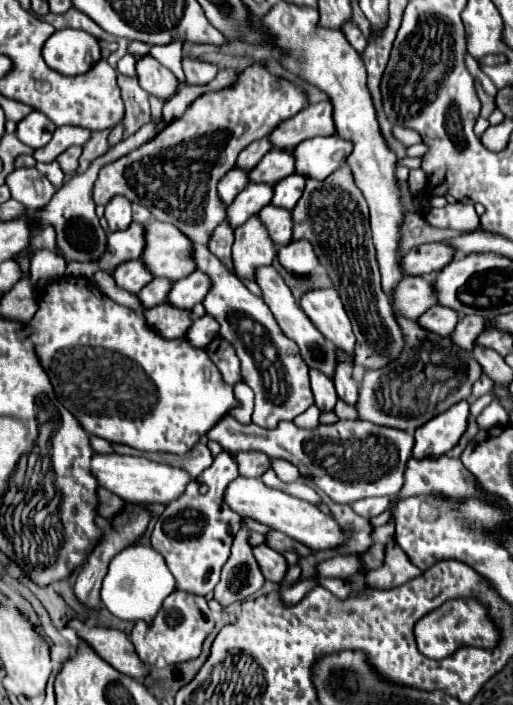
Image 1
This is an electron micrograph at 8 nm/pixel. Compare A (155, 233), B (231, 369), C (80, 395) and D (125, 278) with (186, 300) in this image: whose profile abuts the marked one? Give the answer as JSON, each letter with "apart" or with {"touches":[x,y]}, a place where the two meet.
{"A":{"touches":[185,276]},"B":"apart","C":"apart","D":"apart"}

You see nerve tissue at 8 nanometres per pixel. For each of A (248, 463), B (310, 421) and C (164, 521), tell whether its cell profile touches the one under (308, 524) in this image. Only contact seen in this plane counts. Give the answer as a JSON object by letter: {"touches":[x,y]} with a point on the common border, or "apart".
{"A":{"touches":[249,477]},"B":"apart","C":{"touches":[228,504]}}

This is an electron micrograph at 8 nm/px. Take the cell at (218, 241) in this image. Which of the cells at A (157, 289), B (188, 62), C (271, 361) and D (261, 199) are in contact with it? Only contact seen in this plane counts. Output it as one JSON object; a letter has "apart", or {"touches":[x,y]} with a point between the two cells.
{"A":"apart","B":"apart","C":{"touches":[219,259]},"D":{"touches":[230,224]}}

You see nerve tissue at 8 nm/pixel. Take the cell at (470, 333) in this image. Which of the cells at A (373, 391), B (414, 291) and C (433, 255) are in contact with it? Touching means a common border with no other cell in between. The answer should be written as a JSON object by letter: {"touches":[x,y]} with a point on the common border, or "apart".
{"A":{"touches":[464,348]},"B":"apart","C":"apart"}

